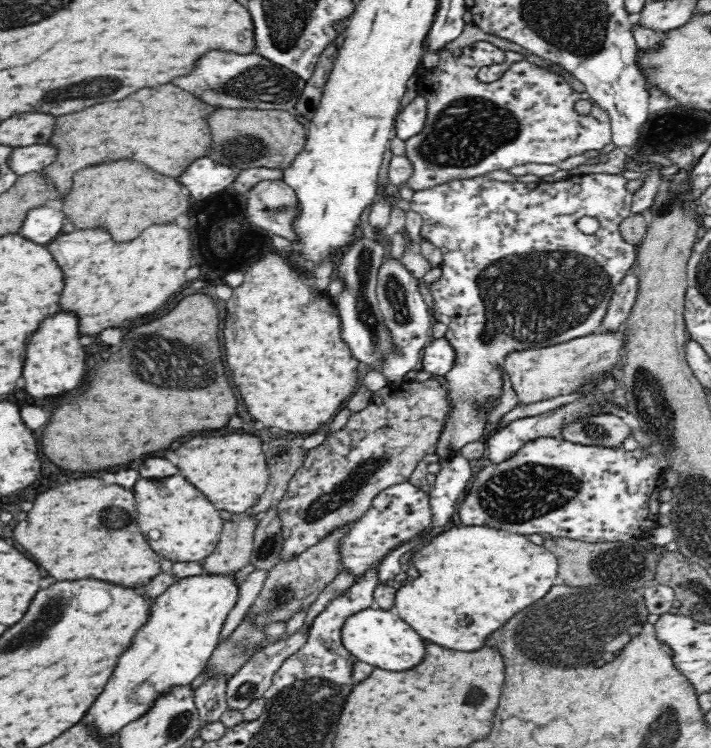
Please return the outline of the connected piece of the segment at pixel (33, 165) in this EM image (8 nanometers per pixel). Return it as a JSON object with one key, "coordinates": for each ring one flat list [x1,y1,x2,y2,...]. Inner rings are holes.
{"coordinates":[[51,142,16,147,9,158,11,169,19,176,43,170,56,160,56,148]]}

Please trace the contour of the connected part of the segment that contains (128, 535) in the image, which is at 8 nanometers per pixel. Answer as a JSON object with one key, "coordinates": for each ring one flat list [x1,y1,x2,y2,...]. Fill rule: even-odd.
{"coordinates":[[102,478,70,480,38,494,28,518,14,526,14,538,56,580,98,578,136,588,161,571,162,558,148,546,136,524,132,490,106,484]]}

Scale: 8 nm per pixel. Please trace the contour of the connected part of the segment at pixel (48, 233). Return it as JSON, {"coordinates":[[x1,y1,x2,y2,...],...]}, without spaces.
{"coordinates":[[41,206,28,212,24,226,20,230,20,234,32,242,38,244,46,244,52,238,56,238,62,230,62,224,65,214,60,210,54,210,50,206]]}

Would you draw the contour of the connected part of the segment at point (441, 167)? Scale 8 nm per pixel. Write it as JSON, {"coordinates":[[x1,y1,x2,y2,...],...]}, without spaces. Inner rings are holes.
{"coordinates":[[487,41,474,42,473,44,462,48,461,51,462,53,460,54,460,57,458,57,454,56,449,49,444,48,444,50,439,52,440,62,438,66,432,70,425,69,423,74,417,76,418,94,427,100,427,119,424,128,416,136,412,136,412,138,405,140,405,155,413,164,413,173,407,180,406,186,410,186,412,190,424,190,424,188,432,188,432,186,438,186,438,184,444,184,451,180,482,176,492,172,492,170,507,171,513,166,522,166,523,164,559,164,563,160,566,160,566,158,570,158,570,156,584,154,584,152,588,152,588,150,602,150,605,146,608,146,608,144,613,142,608,113,602,110,602,107,598,106,598,103,586,91,575,91,562,75,544,71,544,69,540,69,538,65,522,60,511,63,510,67,507,68,502,76,496,81,484,83,476,77,478,70,480,70,482,66,502,64,505,60,504,51],[578,100,588,100,588,102,592,104,588,114,580,114,574,109,574,104,576,104]]}

